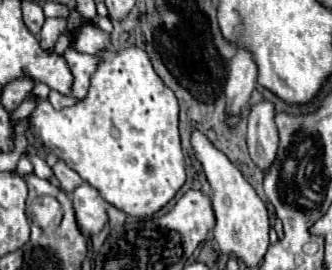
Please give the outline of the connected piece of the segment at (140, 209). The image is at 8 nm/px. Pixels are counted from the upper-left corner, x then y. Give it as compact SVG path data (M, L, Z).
M91 22L83 24L75 32L73 44L79 52L103 54L103 60L97 72L91 76L89 92L75 106L63 108L63 110L55 110L47 100L39 102L35 112L31 114L31 122L33 122L31 132L45 146L47 152L53 152L71 170L79 172L79 176L85 182L95 186L111 206L123 210L127 216L137 216L137 218L153 216L185 184L185 160L183 160L181 140L177 130L177 122L179 122L177 98L155 74L145 50L129 46L121 52L111 52L107 48L111 46L109 34L101 32Z

